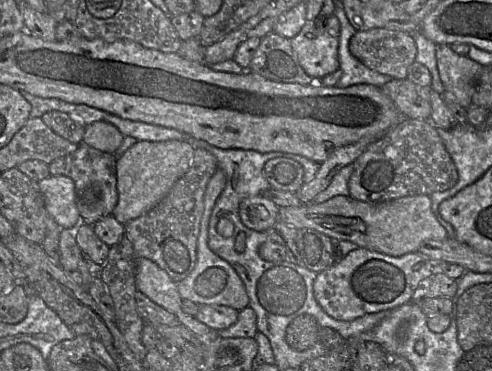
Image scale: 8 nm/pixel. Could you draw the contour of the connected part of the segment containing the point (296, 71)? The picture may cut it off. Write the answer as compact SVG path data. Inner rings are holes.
M273 32L261 38L248 70L275 82L323 86L321 79L305 73L291 46L291 39Z

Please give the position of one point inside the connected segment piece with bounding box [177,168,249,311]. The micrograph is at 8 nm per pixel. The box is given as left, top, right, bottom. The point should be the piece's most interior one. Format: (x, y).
(213, 281)

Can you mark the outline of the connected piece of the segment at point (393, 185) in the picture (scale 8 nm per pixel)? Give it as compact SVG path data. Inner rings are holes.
M403 118L369 144L353 164L349 194L356 200L369 203L406 196L431 195L450 189L458 181L457 168L437 128L428 119Z

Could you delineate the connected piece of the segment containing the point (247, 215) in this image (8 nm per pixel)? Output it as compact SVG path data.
M263 195L245 198L239 206L239 217L249 229L266 232L278 220L279 208Z

